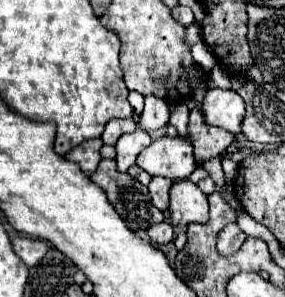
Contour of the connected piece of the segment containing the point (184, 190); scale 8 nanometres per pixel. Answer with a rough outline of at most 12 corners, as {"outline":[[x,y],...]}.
{"outline":[[191,181],[171,187],[173,225],[209,221],[207,195]]}

